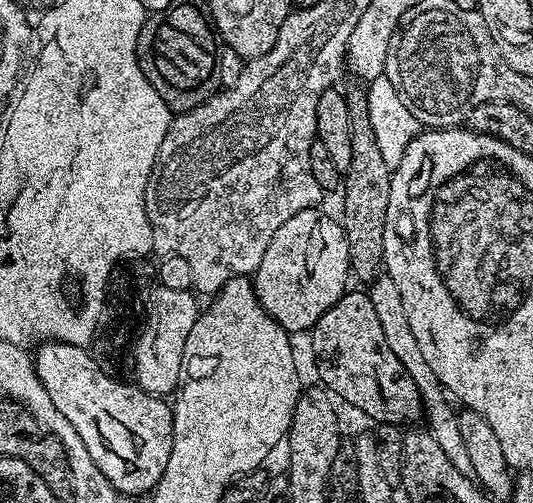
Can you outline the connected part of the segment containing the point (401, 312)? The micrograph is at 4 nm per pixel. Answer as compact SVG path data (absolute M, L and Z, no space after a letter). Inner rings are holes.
M380 277L370 284L369 294L373 301L373 309L377 309L377 321L381 321L381 330L385 333L385 341L388 342L389 349L393 349L397 361L401 361L401 365L405 365L405 373L409 373L409 377L413 377L413 381L421 393L425 420L427 419L426 430L436 439L438 445L441 445L442 452L449 457L449 461L462 474L470 476L471 462L469 453L465 453L465 443L461 437L456 408L451 408L452 400L449 398L448 392L441 385L437 373L433 373L433 369L429 369L425 356L421 354L421 348L417 346L417 337L413 337L413 329L409 326L409 316L405 314L405 305L401 305L401 292L397 289L397 285L393 285L391 279Z

